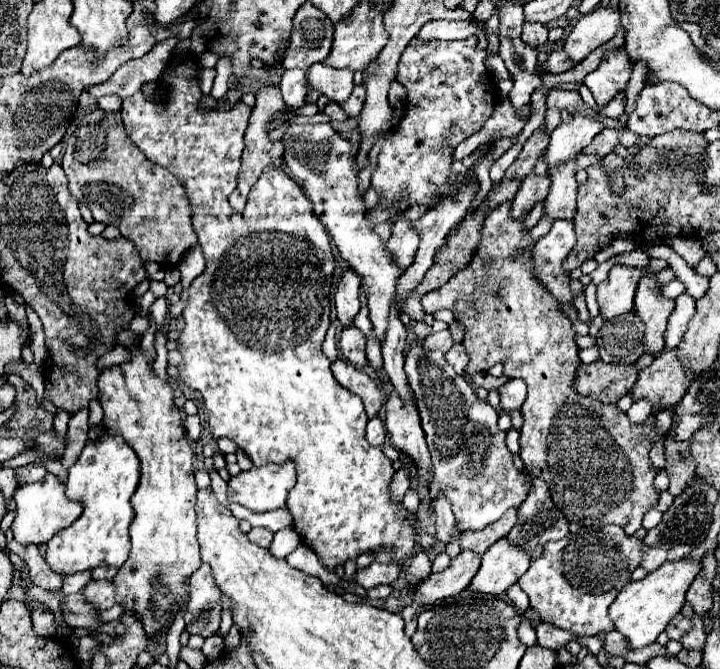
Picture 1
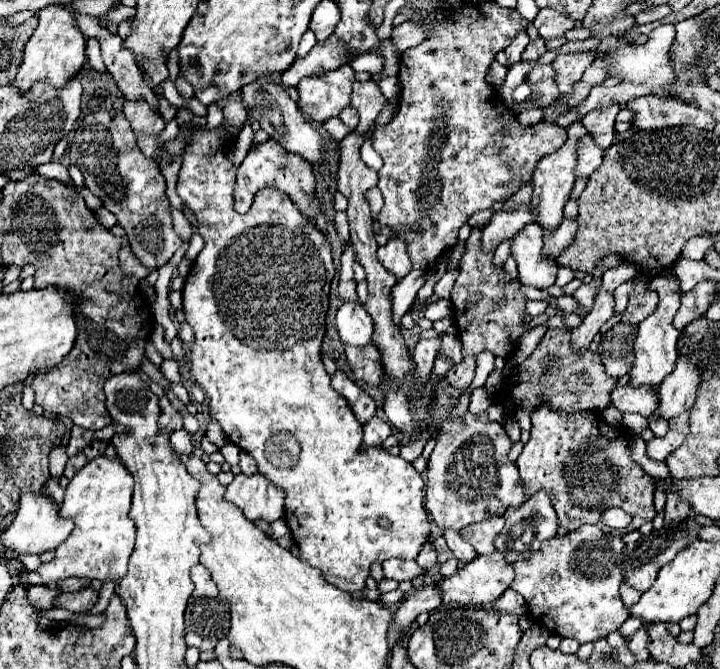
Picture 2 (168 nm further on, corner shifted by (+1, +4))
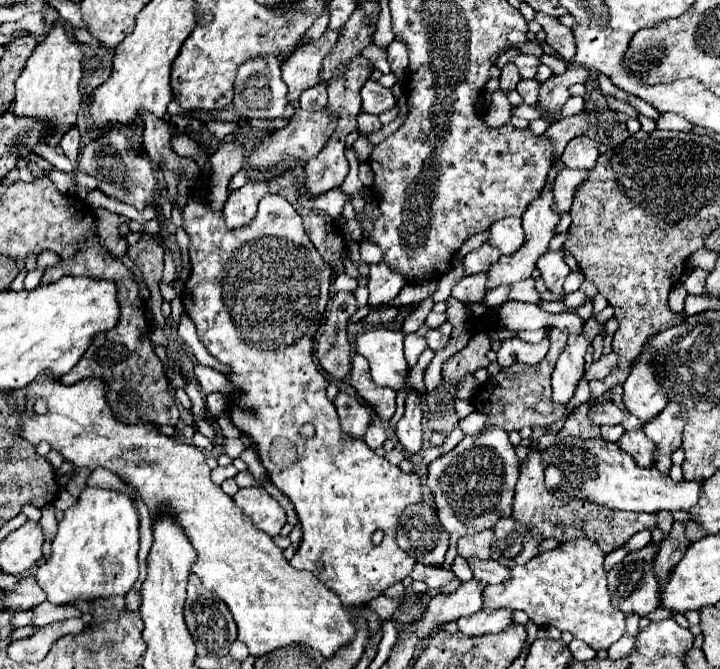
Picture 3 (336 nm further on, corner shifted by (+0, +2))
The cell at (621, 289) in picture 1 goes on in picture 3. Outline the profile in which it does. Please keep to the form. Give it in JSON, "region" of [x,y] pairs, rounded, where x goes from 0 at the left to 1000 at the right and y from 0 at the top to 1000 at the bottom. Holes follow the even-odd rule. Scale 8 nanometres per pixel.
{"region":[[[806,495],[803,501],[789,504],[789,516],[775,534],[772,552],[767,558],[767,599],[789,602],[800,584],[806,564],[811,561],[811,531],[819,519],[819,507]]]}

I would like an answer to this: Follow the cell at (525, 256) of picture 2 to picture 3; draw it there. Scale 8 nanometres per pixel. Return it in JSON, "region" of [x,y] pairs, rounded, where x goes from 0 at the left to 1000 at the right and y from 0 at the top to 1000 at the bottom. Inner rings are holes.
{"region":[[[700,324],[697,330],[689,330],[686,336],[681,336],[678,360],[683,366],[692,366],[692,372],[700,381],[717,378],[731,360],[728,342],[725,342],[725,327],[722,324]]]}

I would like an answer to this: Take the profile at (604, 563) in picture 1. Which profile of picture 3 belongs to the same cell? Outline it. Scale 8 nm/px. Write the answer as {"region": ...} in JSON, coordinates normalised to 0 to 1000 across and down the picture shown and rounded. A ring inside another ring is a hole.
{"region":[[[786,809],[767,824],[744,830],[728,845],[708,848],[708,862],[700,871],[678,874],[672,880],[672,910],[725,910],[747,937],[772,937],[778,943],[789,943],[797,949],[797,955],[811,958],[825,973],[844,970],[867,949],[869,934],[867,919],[847,898],[839,833],[842,827],[828,809]]]}

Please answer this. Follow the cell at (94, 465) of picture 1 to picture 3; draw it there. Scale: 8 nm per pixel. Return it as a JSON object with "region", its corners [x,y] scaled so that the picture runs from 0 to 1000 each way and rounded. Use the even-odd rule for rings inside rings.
{"region":[[[119,725],[106,755],[89,764],[72,809],[69,836],[53,848],[50,868],[69,901],[175,889],[192,865],[192,767],[186,749],[167,734]]]}

